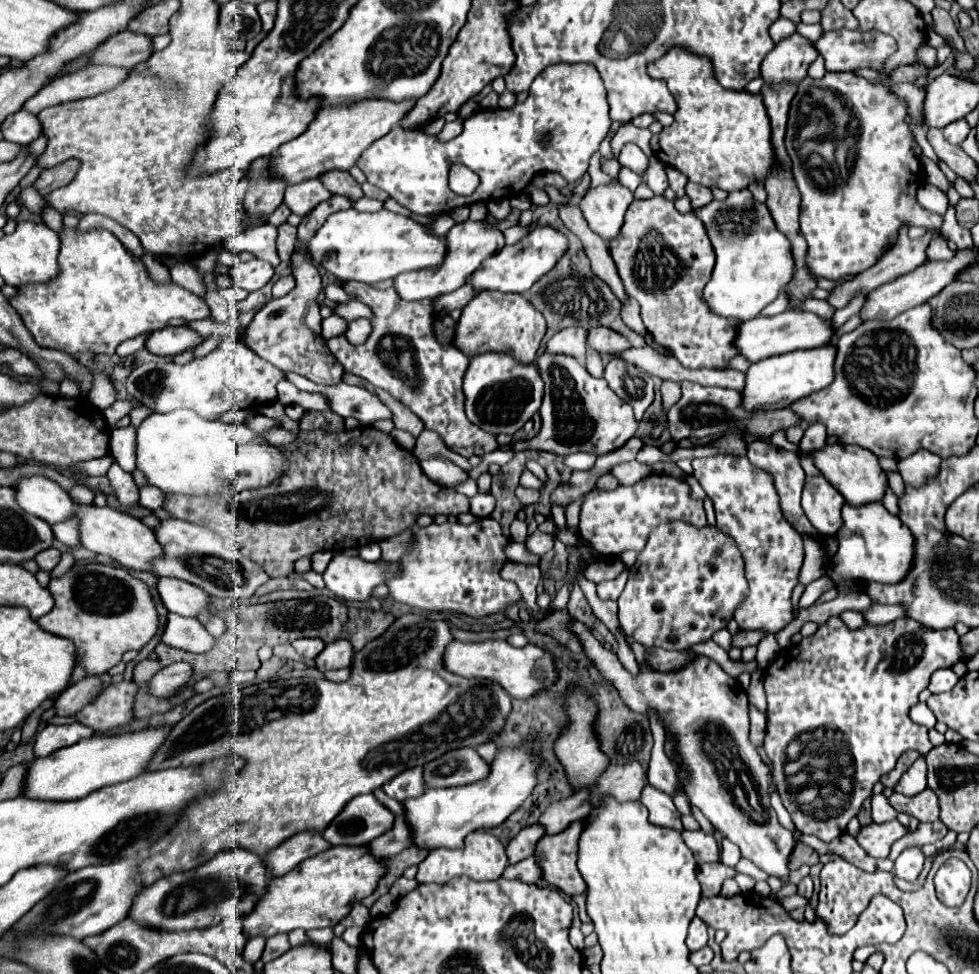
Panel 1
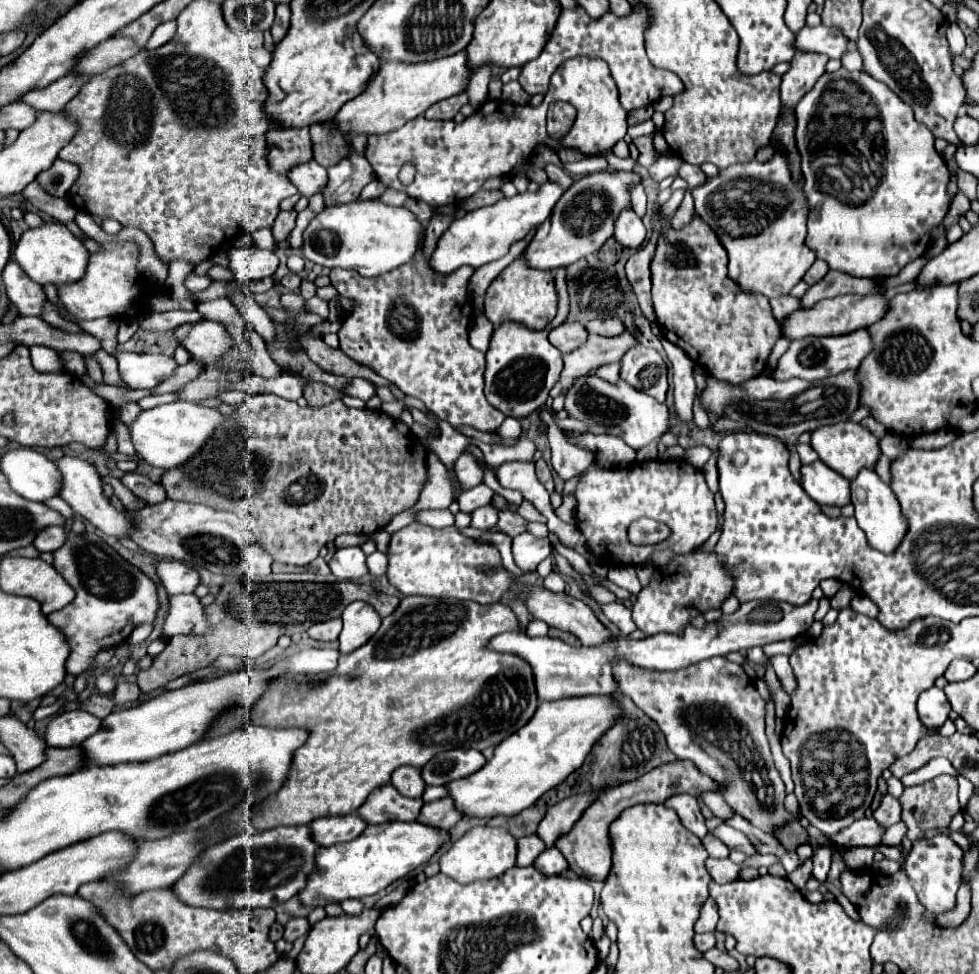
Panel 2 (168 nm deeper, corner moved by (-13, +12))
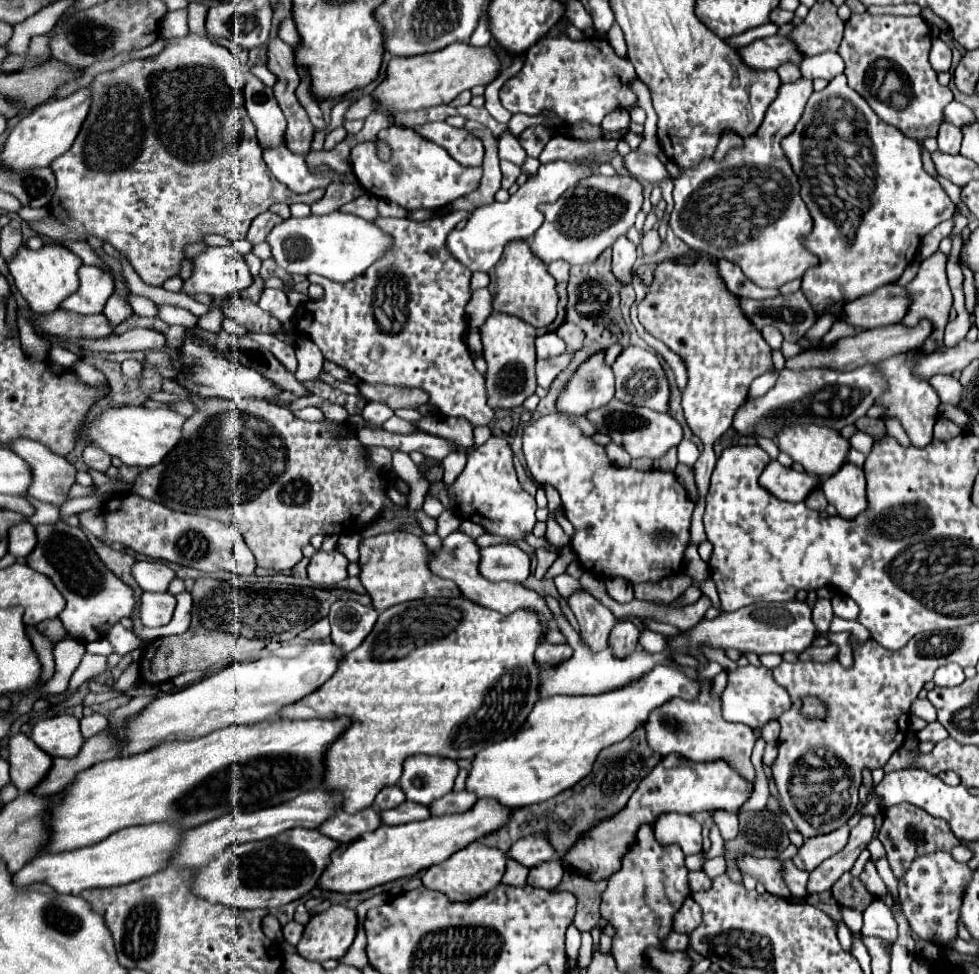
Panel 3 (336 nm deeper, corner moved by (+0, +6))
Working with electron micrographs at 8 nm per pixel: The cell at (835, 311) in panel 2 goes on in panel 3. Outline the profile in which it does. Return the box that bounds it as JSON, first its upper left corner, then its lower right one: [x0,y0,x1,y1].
[845,283,911,329]

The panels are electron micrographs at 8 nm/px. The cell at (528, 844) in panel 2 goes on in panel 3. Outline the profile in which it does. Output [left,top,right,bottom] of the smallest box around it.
[503,861,527,887]

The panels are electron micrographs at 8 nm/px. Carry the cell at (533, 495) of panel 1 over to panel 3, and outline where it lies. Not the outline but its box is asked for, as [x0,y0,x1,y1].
[515,461,537,495]

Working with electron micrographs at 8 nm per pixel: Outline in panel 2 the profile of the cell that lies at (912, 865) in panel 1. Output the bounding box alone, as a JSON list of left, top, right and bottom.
[904,835,962,915]

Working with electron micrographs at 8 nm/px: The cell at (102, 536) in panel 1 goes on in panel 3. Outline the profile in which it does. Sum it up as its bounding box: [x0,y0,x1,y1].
[9,439,77,505]

